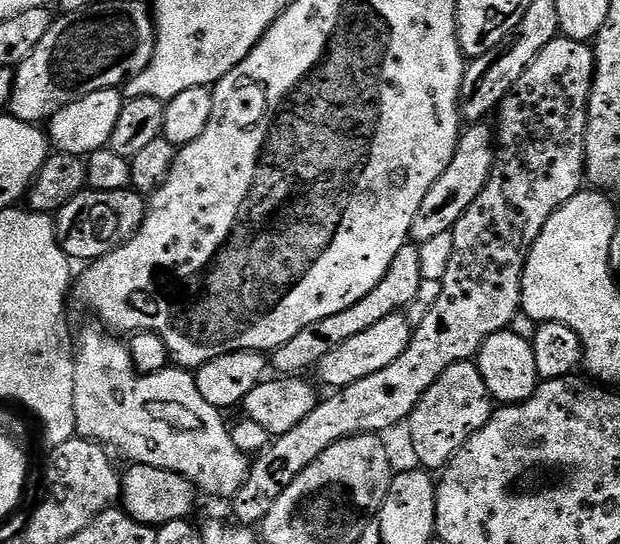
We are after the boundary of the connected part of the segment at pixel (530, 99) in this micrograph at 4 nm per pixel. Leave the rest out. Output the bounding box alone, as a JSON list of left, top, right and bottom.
[230,36,596,523]

